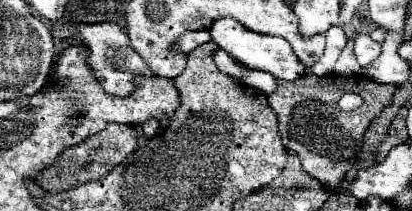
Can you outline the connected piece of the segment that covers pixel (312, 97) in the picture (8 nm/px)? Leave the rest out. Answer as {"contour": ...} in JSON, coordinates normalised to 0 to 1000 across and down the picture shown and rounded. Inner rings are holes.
{"contour":[[[733,351],[709,389],[675,379],[675,417],[660,455],[650,455],[650,483],[675,540],[684,682],[723,730],[733,796],[752,834],[762,834],[791,891],[816,891],[869,758],[888,607],[898,597],[903,559],[913,559],[951,483],[956,427],[956,398],[922,398],[888,360],[850,360],[830,379],[816,351],[791,370]],[[840,436],[874,445],[883,493],[859,531],[820,521],[820,474]]]}

